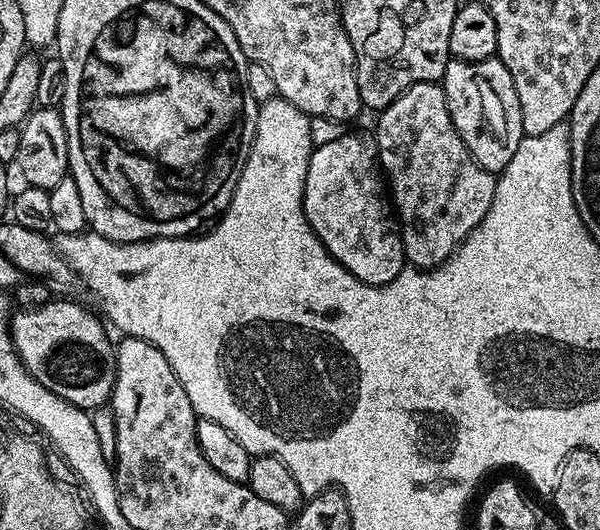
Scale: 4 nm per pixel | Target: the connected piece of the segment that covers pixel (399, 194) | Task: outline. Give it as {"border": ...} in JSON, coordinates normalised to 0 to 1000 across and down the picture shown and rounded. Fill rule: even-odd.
{"border":[[[728,153],[682,160],[628,221],[630,245],[622,245],[620,257],[630,275],[630,309],[647,343],[647,364],[660,396],[678,494],[692,508],[728,508],[803,419],[807,406],[813,406],[813,391],[820,391],[827,368],[825,328],[790,306],[790,294],[753,232],[743,181]]]}

